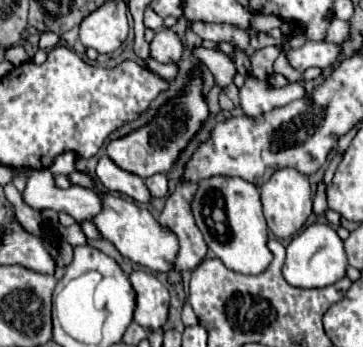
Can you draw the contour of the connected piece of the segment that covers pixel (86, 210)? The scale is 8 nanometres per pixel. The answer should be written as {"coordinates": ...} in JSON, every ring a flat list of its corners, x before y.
{"coordinates":[[47,168,31,172,21,196,25,204,29,204,39,212,49,208,55,212,67,212,77,222,93,220,97,210,101,210,101,200,95,192,85,190,81,186,71,186,67,190,59,188,55,184,51,170]]}

